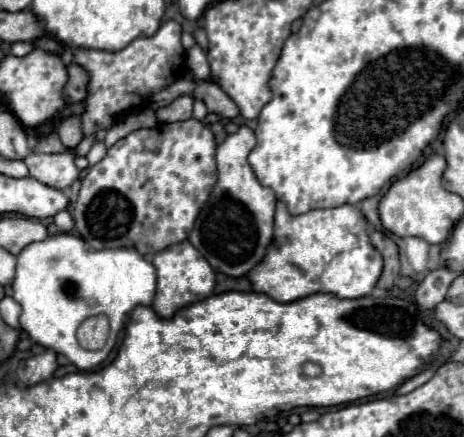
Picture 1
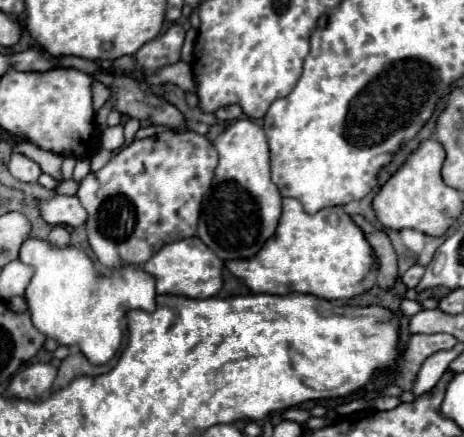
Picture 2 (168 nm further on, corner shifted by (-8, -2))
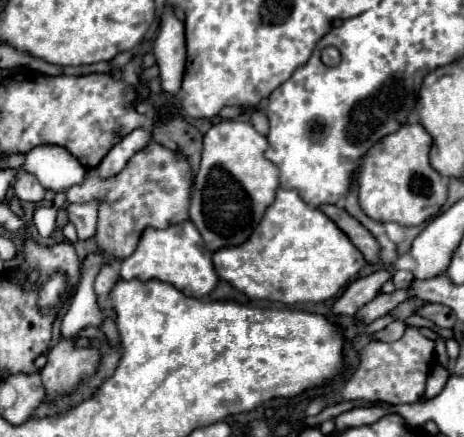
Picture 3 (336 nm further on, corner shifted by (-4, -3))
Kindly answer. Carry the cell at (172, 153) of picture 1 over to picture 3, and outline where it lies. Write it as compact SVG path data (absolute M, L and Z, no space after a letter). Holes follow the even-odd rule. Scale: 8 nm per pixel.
M150 143L138 151L114 177L100 179L94 169L88 171L82 185L74 185L66 191L66 201L88 203L92 199L100 199L102 207L98 211L98 233L94 235L98 249L116 259L126 259L134 253L138 239L146 227L166 229L188 219L190 191L192 173L184 155L170 151L160 143Z

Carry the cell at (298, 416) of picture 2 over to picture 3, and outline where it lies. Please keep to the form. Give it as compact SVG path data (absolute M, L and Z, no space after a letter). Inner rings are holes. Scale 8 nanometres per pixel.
M406 327L406 333L394 341L394 343L384 343L384 341L370 341L360 353L358 353L358 369L350 375L350 379L344 383L344 387L316 397L306 413L308 415L318 415L326 405L332 403L342 403L342 401L362 401L362 403L392 403L392 405L402 405L402 403L416 403L424 395L426 387L426 377L432 367L432 357L434 357L434 341L424 337L418 327Z

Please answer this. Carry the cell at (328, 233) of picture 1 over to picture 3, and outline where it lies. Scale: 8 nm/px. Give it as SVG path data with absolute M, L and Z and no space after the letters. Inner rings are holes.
M278 187L274 203L264 211L250 239L238 247L214 251L212 261L218 277L232 283L250 299L268 297L286 305L306 301L320 303L334 297L366 263L362 253L320 209L308 207L296 191L286 191L282 187ZM270 237L274 239L262 241ZM262 253L270 257L268 265L252 265L254 257Z

